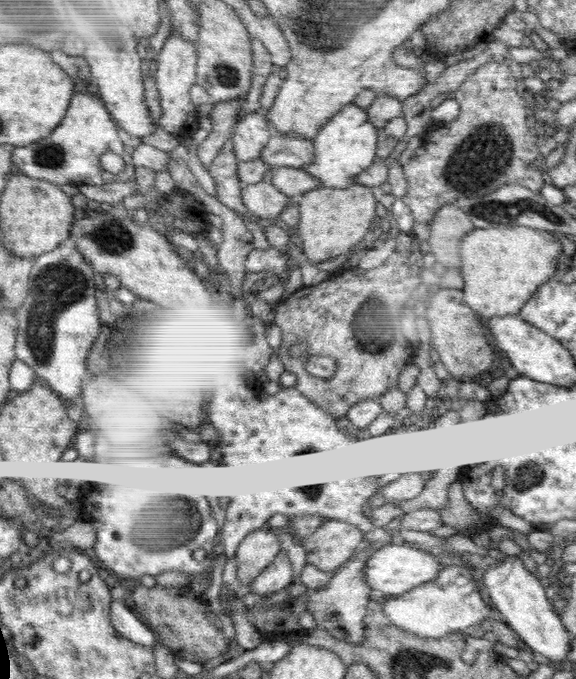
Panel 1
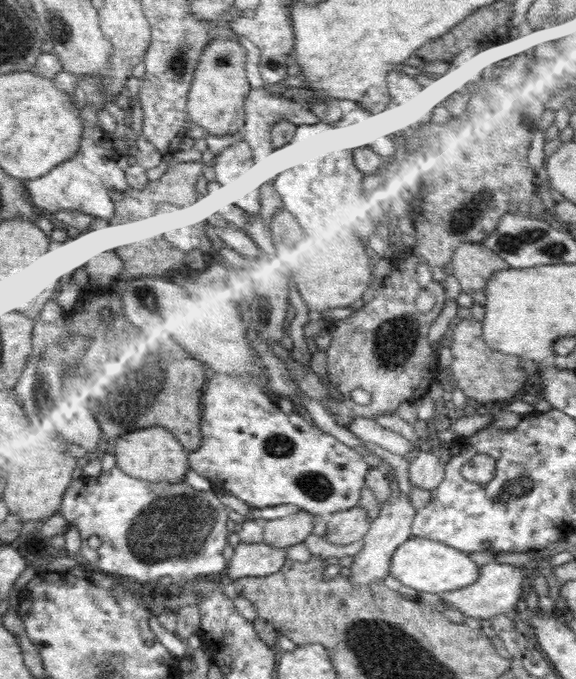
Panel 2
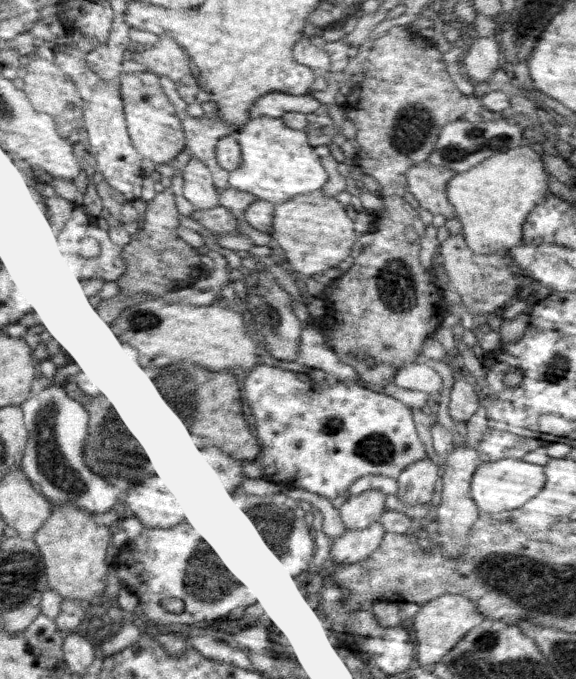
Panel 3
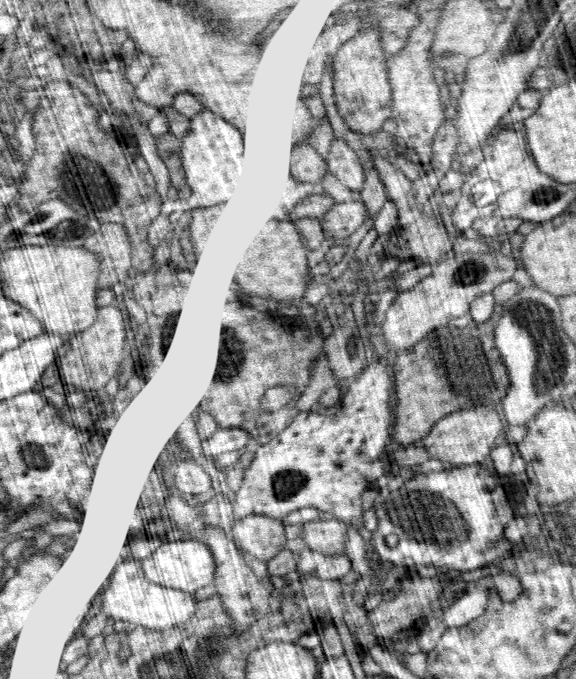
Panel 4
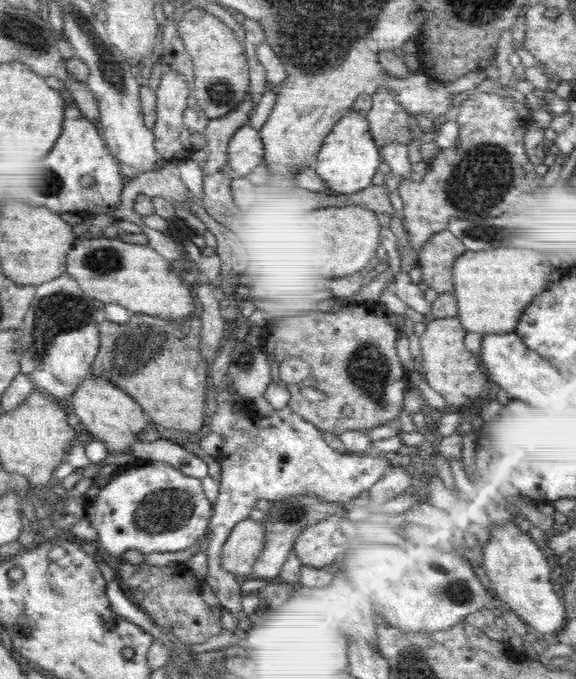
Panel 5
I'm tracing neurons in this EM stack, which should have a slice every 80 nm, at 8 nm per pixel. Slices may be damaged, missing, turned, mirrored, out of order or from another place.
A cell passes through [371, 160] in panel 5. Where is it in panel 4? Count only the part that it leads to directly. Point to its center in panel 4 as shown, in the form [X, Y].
[215, 167]

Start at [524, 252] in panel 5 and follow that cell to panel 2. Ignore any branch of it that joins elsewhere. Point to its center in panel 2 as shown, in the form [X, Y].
[528, 309]

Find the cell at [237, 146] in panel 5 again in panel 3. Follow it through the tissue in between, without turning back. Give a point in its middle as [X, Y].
[198, 188]

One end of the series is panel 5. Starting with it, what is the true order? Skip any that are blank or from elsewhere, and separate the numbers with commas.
5, 1, 4, 3, 2

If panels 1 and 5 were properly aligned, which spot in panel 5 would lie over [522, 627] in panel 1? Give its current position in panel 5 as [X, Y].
[526, 611]

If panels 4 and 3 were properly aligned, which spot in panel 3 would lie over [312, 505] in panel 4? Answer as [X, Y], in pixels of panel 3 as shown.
[359, 478]

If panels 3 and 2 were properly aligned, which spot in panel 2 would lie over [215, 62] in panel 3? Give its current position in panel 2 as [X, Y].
[312, 51]

